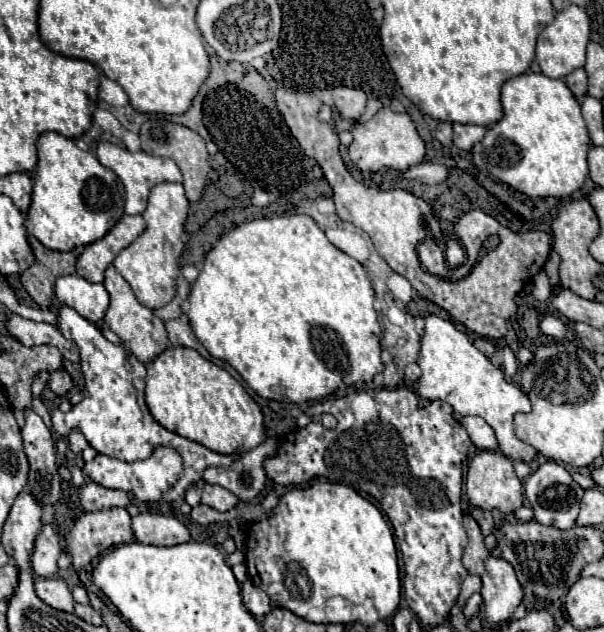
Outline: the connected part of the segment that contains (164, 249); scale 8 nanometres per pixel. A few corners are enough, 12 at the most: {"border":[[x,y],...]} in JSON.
{"border":[[180,183],[152,189],[146,231],[116,259],[136,299],[176,295],[188,199]]}

